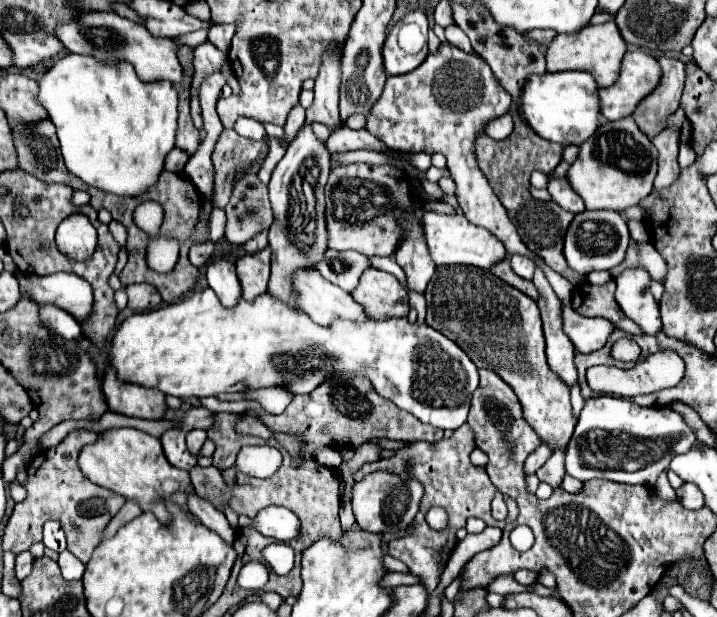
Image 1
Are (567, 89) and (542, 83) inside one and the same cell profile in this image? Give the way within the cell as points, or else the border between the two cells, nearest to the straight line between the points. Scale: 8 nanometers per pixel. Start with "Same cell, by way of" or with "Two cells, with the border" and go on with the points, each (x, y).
Same cell, by way of (555, 98)

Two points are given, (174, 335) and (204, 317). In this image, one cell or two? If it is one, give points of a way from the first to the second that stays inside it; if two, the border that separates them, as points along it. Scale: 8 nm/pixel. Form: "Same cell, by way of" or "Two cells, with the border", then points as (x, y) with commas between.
Same cell, by way of (187, 327)

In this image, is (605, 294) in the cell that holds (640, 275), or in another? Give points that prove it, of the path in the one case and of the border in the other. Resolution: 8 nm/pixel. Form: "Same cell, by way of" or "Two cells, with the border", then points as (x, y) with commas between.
Two cells, with the border (613, 279), (616, 282), (616, 303), (621, 307), (625, 316), (628, 316), (635, 324), (638, 324), (642, 333)

